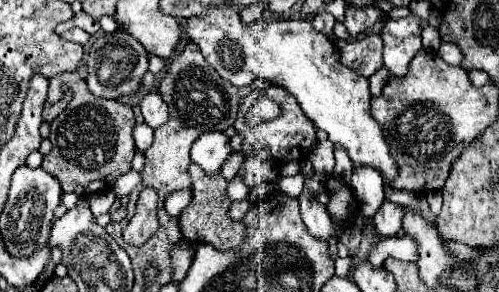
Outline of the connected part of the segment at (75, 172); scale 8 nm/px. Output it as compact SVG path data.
M75 71L57 75L49 81L49 99L61 99L63 87L69 87L73 99L51 123L49 141L53 149L51 153L43 155L41 167L61 183L63 193L95 193L109 187L119 175L131 169L131 159L135 155L135 143L131 137L135 117L129 105L95 97Z

